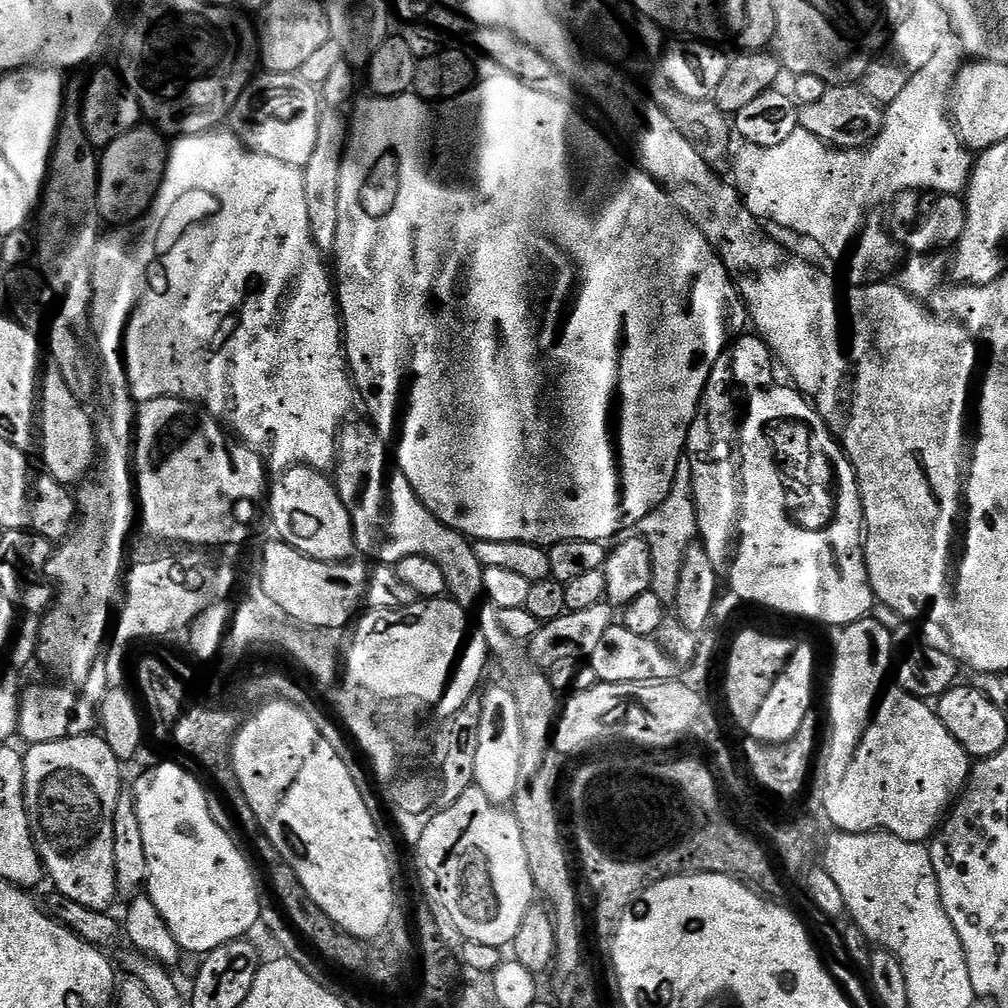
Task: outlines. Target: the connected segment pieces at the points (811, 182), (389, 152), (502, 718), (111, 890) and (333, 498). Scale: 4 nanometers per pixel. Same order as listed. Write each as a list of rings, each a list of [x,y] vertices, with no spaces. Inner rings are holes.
[[[955,35],[945,36],[937,52],[930,58],[930,63],[924,69],[918,70],[918,74],[910,78],[902,94],[898,94],[898,98],[894,98],[894,102],[886,106],[884,129],[867,148],[834,148],[803,127],[794,130],[789,141],[782,142],[782,146],[744,144],[741,152],[739,149],[735,153],[730,173],[736,191],[757,220],[773,220],[778,222],[778,226],[786,226],[798,234],[806,234],[806,238],[814,238],[814,242],[822,246],[829,261],[844,260],[844,272],[852,279],[849,281],[853,285],[863,286],[887,281],[891,277],[888,275],[900,264],[902,246],[887,227],[864,228],[868,224],[868,212],[882,207],[883,204],[884,207],[891,205],[901,192],[932,192],[931,194],[945,196],[963,193],[972,176],[973,153],[956,133],[950,111],[952,87],[965,60],[966,53]]]
[[[495,74],[489,80],[477,83],[467,92],[457,95],[454,102],[444,102],[435,112],[429,101],[416,94],[403,96],[373,96],[369,95],[356,108],[356,120],[350,124],[350,139],[348,153],[342,162],[342,182],[338,186],[338,242],[334,259],[334,287],[342,321],[344,337],[344,355],[348,361],[348,371],[352,378],[355,391],[364,399],[368,407],[367,419],[377,434],[386,442],[390,442],[394,453],[396,467],[406,474],[406,482],[414,486],[414,494],[446,526],[458,530],[463,536],[473,541],[493,540],[494,542],[530,542],[541,546],[551,546],[563,540],[598,540],[611,541],[629,530],[635,529],[670,494],[674,486],[674,474],[678,470],[678,462],[685,459],[688,447],[688,432],[700,409],[700,399],[704,396],[704,388],[712,373],[712,367],[728,347],[730,335],[740,334],[746,328],[746,309],[740,293],[728,275],[726,266],[720,261],[720,256],[712,248],[712,243],[680,213],[671,198],[664,193],[663,188],[639,166],[624,164],[624,160],[608,145],[608,140],[600,132],[595,132],[590,125],[571,108],[567,99],[551,97],[531,89],[530,84],[507,74]]]
[[[485,687],[480,699],[480,729],[478,730],[478,759],[474,769],[475,787],[501,806],[511,805],[518,790],[518,762],[522,758],[522,729],[518,722],[518,706],[511,687]]]
[[[100,734],[66,738],[58,742],[33,744],[27,751],[23,753],[24,801],[26,802],[26,810],[30,818],[30,830],[36,843],[36,849],[40,855],[40,861],[44,863],[44,871],[47,879],[49,881],[52,879],[53,885],[51,887],[55,891],[62,893],[66,898],[74,898],[74,902],[78,902],[90,910],[108,912],[111,909],[111,904],[114,902],[117,903],[118,900],[116,879],[114,878],[114,806],[118,804],[118,798],[122,795],[122,788],[120,788],[120,768],[122,768],[122,762],[115,756],[114,751],[110,750],[110,746],[107,745],[103,735]]]
[[[298,464],[294,468],[287,468],[275,477],[276,485],[271,485],[266,496],[266,512],[272,515],[272,528],[277,537],[285,540],[294,550],[306,554],[315,560],[338,564],[348,562],[357,555],[356,539],[350,522],[350,514],[338,494],[331,475],[325,474],[319,468],[308,468],[305,464]]]

